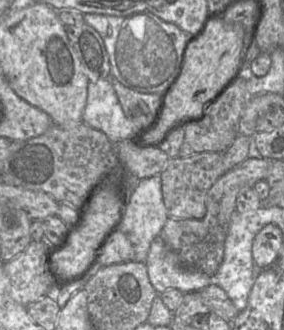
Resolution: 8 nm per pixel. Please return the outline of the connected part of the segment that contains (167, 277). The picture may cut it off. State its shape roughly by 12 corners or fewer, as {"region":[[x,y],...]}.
{"region":[[160,236],[145,264],[158,294],[199,292],[214,277],[184,267]]}

